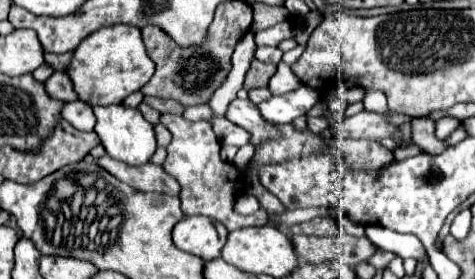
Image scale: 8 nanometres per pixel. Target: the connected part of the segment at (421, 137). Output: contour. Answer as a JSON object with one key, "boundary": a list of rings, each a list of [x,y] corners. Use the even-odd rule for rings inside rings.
{"boundary":[[[415,118],[413,120],[411,138],[413,138],[413,142],[417,146],[421,146],[429,154],[441,154],[443,150],[449,148],[445,144],[445,140],[439,140],[435,136],[435,120],[429,120],[429,118]]]}

